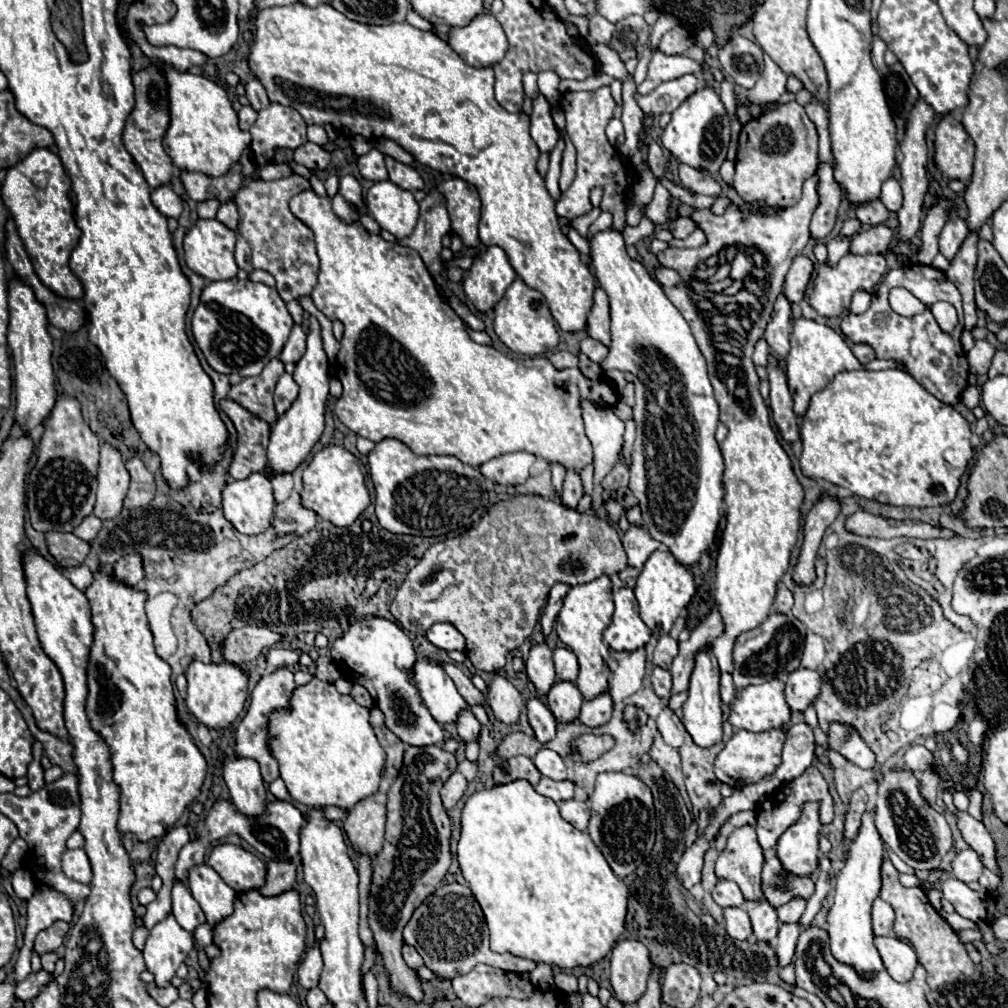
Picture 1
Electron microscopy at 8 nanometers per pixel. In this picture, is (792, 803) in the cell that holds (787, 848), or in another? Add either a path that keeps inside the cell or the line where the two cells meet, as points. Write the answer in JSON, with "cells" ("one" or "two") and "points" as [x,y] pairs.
{"cells":"two","points":[[774,853],[778,839],[788,830],[788,827],[791,827],[800,819],[803,806],[806,803],[820,803],[819,818],[823,824]]}

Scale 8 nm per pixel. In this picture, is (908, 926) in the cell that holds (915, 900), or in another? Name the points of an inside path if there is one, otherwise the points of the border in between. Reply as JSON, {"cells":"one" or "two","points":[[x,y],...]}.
{"cells":"one","points":[[914,923]]}

